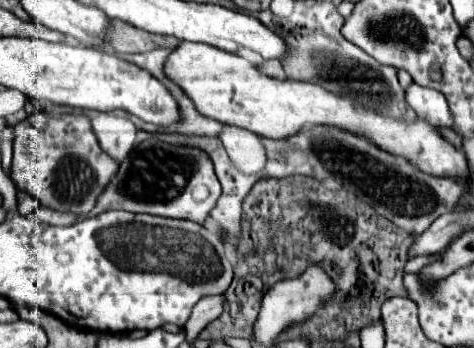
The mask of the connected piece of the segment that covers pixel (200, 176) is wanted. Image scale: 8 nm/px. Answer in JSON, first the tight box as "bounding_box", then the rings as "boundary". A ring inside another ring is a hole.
{"bounding_box":[90,138,222,226],"boundary":[[[150,138],[138,144],[136,152],[122,160],[120,172],[110,180],[90,216],[108,210],[130,210],[166,218],[192,220],[204,226],[220,194],[222,188],[214,174],[214,164],[210,156],[206,156],[206,152],[202,152],[200,148],[174,146],[158,138]]]}

